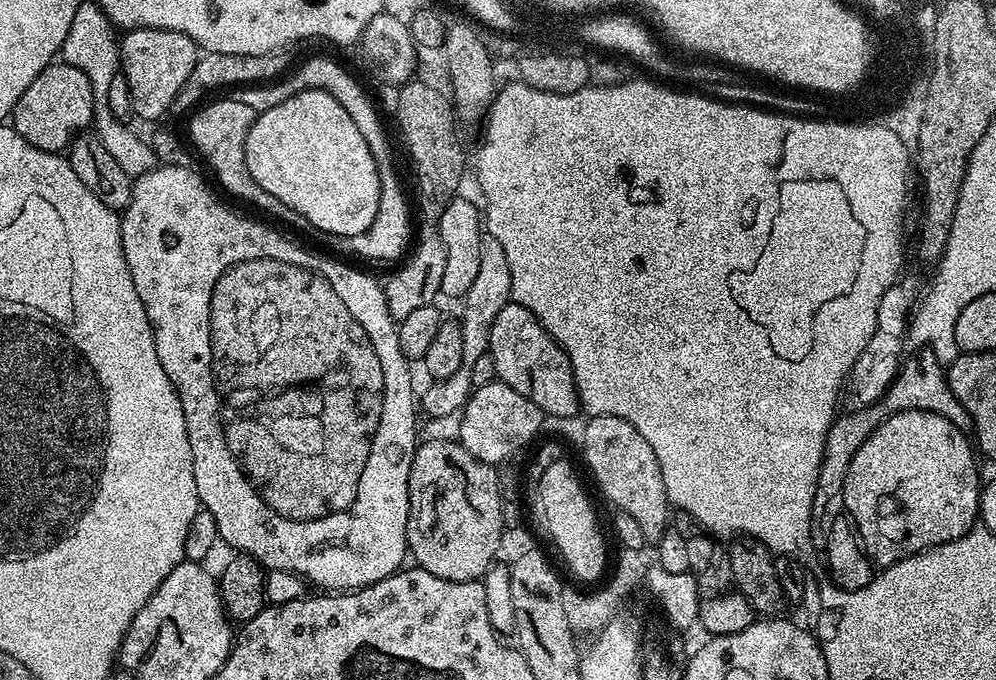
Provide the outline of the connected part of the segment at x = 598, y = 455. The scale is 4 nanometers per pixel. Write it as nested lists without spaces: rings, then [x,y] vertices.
[[[593,416],[584,428],[584,460],[598,487],[616,512],[625,512],[642,526],[645,541],[655,542],[670,528],[670,505],[662,470],[650,442],[638,434],[629,420],[617,416]]]

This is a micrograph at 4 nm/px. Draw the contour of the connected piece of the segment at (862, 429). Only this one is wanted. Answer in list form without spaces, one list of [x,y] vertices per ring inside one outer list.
[[[916,354],[916,357],[910,360],[901,367],[898,375],[893,378],[892,385],[885,390],[884,397],[879,402],[856,410],[860,412],[848,412],[845,416],[844,413],[837,415],[833,420],[824,443],[824,461],[820,464],[816,493],[812,503],[812,518],[817,525],[829,523],[828,511],[831,510],[835,500],[837,503],[841,499],[848,467],[854,454],[862,446],[862,442],[866,442],[868,435],[876,429],[876,425],[881,420],[894,415],[895,412],[908,412],[912,408],[917,408],[920,412],[933,412],[954,422],[954,426],[961,428],[965,434],[972,432],[970,414],[962,406],[962,402],[958,402],[954,390],[950,390],[945,369],[937,362],[936,357],[931,354]]]

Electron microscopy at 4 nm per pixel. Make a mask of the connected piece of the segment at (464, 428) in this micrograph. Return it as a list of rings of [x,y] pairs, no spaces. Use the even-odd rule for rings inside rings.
[[[493,382],[473,391],[459,413],[459,420],[458,443],[484,464],[497,466],[515,452],[526,449],[527,444],[539,434],[542,413],[533,400],[518,394],[518,390],[510,390],[510,386]]]

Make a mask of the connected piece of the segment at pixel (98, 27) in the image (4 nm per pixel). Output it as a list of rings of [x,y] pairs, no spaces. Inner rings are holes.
[[[81,2],[78,6],[74,22],[70,22],[70,30],[66,30],[62,60],[63,63],[82,70],[82,74],[90,78],[90,86],[96,99],[94,134],[114,157],[114,162],[118,162],[118,166],[122,166],[122,170],[126,170],[126,174],[133,178],[157,167],[158,161],[151,143],[145,137],[143,140],[138,133],[131,132],[129,125],[117,118],[106,102],[106,94],[110,94],[110,82],[121,71],[120,46],[117,29],[98,11],[95,3]]]

